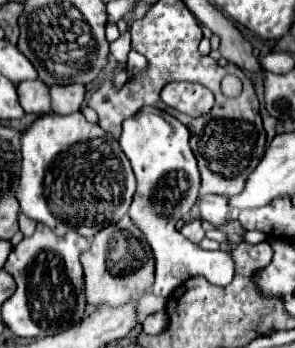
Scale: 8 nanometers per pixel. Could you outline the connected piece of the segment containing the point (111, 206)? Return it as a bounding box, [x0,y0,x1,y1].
[17,113,135,239]

